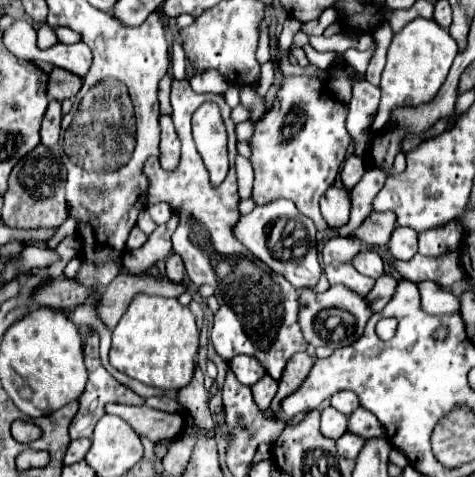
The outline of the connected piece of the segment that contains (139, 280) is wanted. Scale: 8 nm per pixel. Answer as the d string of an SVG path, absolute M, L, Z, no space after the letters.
M121 274L117 276L95 302L95 312L101 318L101 322L113 330L123 316L127 304L133 300L137 292L145 294L157 294L163 298L179 298L187 290L185 282L171 282L167 278L155 278L151 274Z

